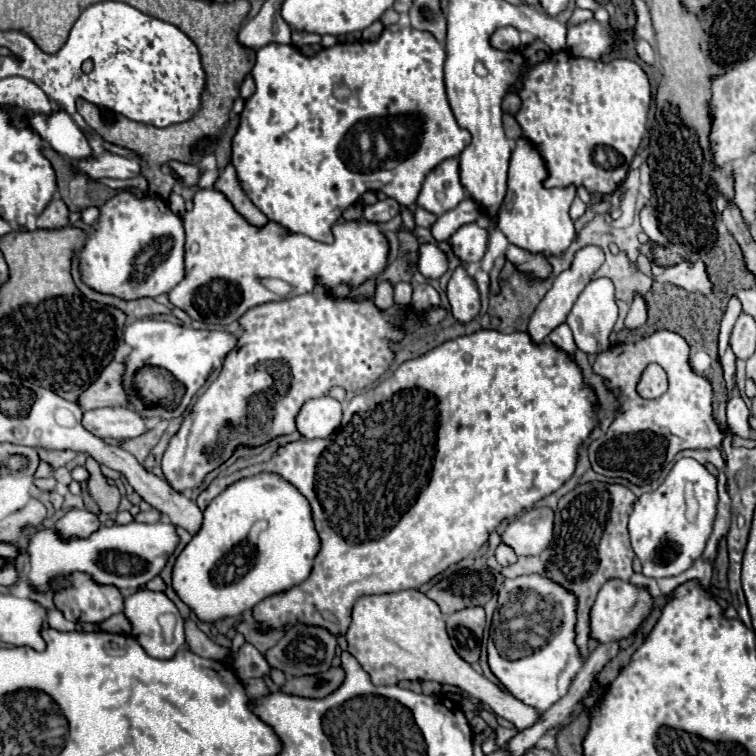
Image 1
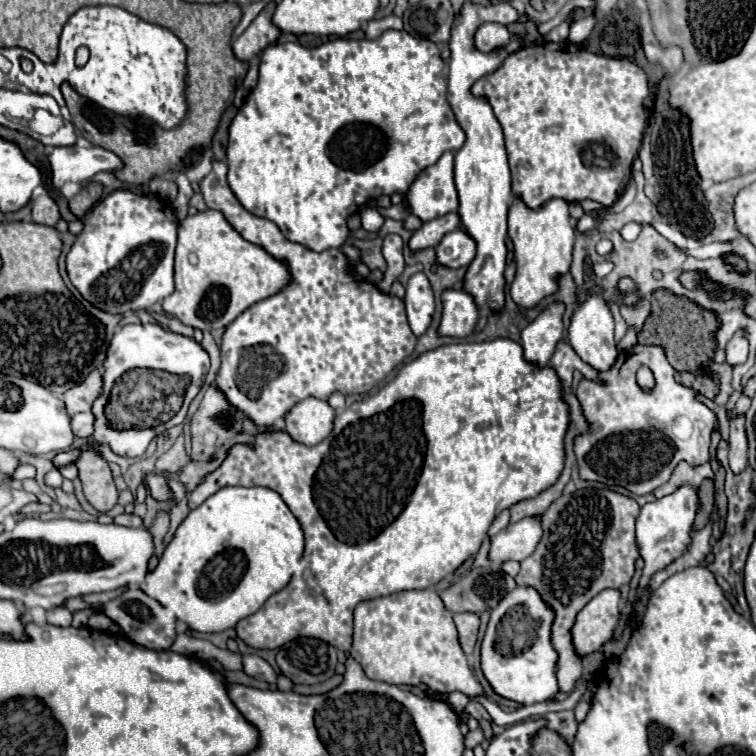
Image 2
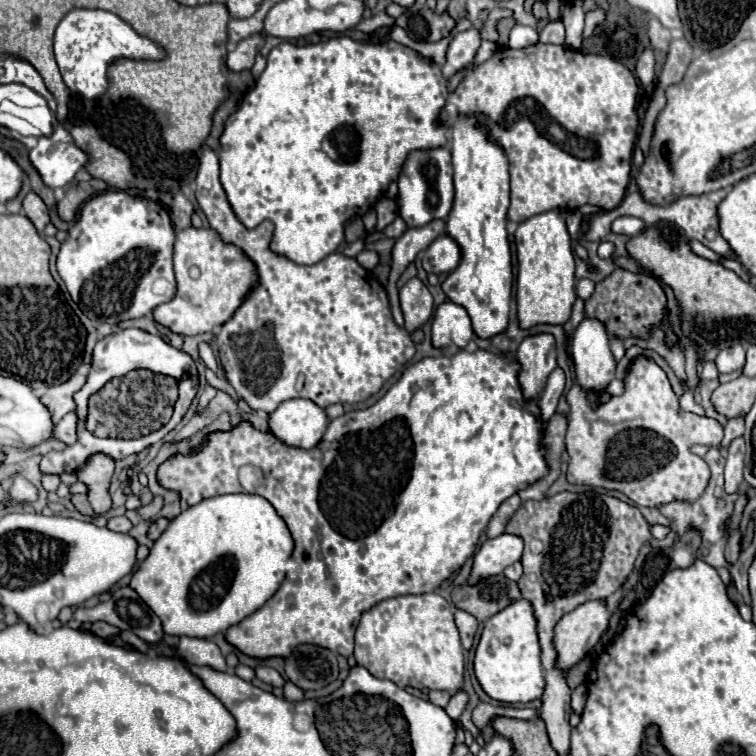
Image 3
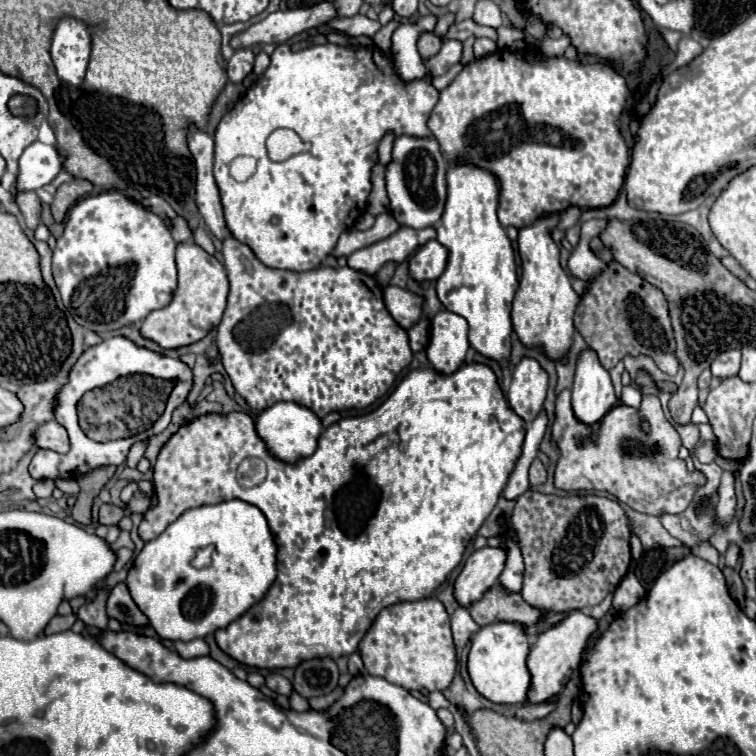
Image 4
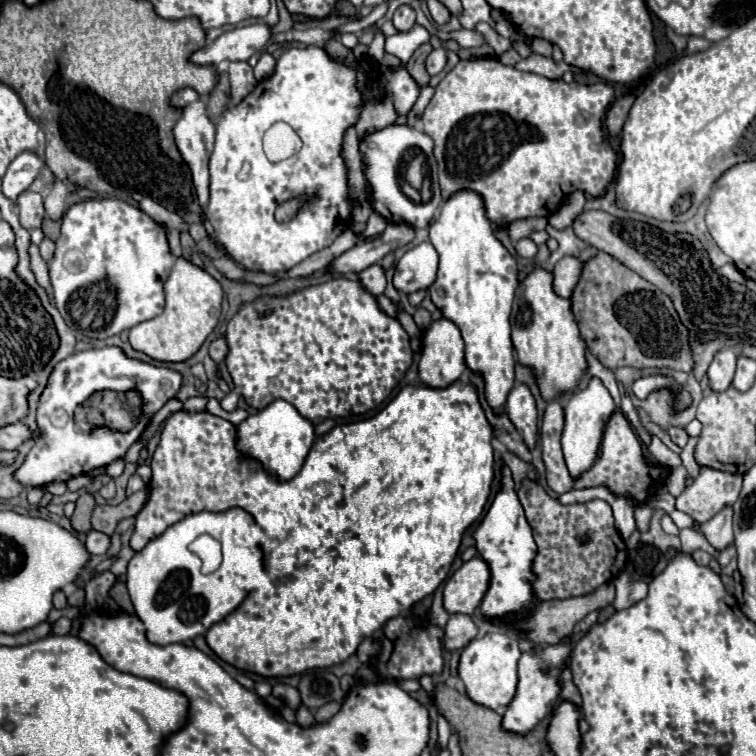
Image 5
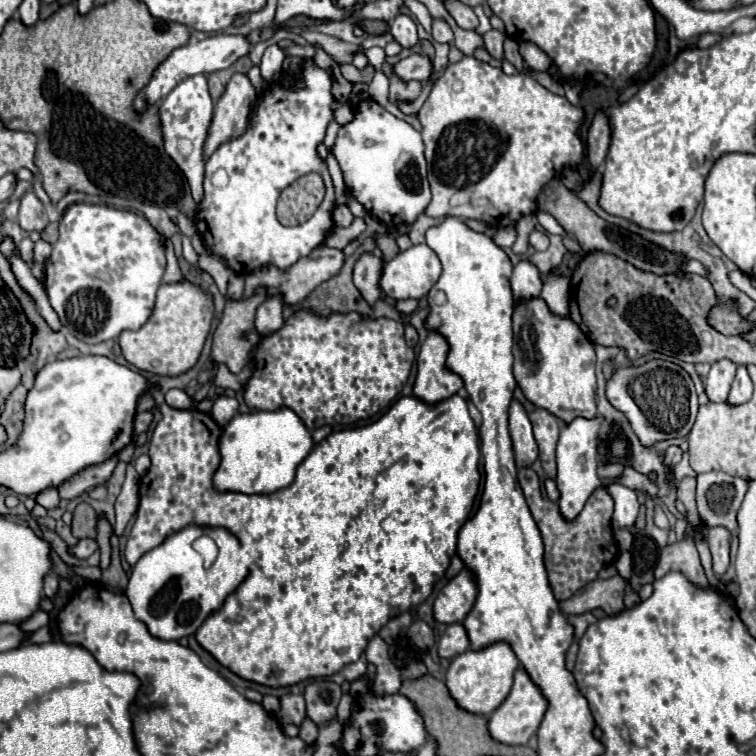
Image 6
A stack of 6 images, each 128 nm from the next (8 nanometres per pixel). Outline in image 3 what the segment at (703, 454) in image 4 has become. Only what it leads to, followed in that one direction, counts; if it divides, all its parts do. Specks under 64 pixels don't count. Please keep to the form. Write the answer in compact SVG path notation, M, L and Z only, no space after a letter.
M732 418L726 426L724 426L724 438L720 442L718 448L728 448L728 444L744 434L744 420L742 418Z

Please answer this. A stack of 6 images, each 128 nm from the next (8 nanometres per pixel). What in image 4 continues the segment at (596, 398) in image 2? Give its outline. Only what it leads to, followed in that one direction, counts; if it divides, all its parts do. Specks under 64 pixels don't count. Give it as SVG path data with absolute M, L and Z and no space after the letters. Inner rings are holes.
M564 390L558 394L556 398L556 406L554 406L554 424L552 424L552 442L558 446L560 450L560 458L556 462L556 470L554 470L554 486L566 492L580 492L580 490L604 490L612 496L618 498L618 502L628 504L630 508L644 512L644 514L678 514L682 510L686 510L696 494L698 484L704 484L704 476L700 472L690 474L686 470L686 462L678 458L678 448L680 438L678 432L674 428L674 424L664 416L660 402L656 396L642 396L642 406L640 410L628 408L626 404L618 404L614 406L608 414L605 414L604 420L600 420L598 424L598 432L592 432L590 428L586 428L584 424L580 424L574 418L572 406L570 406L570 390ZM640 418L646 418L650 424L650 434L644 434L640 430ZM586 434L588 444L578 446L580 438Z

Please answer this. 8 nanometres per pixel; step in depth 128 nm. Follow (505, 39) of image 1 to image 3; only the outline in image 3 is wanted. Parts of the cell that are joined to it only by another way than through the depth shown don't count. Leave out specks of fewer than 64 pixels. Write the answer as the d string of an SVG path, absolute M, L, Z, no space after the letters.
M470 28L466 32L458 32L450 44L448 44L448 50L446 50L446 62L444 66L440 68L442 70L442 76L444 78L450 78L454 76L460 68L464 68L464 64L472 62L476 50L480 46L480 36L478 36L478 30L476 28Z

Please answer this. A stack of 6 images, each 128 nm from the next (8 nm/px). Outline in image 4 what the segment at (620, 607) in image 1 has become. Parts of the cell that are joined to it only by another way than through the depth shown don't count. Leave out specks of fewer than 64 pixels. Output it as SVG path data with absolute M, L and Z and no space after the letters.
M574 610L570 612L560 624L544 630L536 642L530 648L528 654L528 672L530 672L530 688L528 688L528 698L526 704L534 706L534 704L544 704L548 702L552 696L558 696L562 692L562 688L568 682L568 676L572 676L572 672L578 670L580 666L580 658L582 658L582 650L586 648L588 636L596 630L596 620L592 616L588 616L582 610Z

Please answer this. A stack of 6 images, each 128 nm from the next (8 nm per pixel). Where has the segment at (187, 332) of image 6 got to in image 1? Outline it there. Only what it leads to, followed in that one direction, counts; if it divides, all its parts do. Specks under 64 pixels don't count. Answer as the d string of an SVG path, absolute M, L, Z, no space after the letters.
M198 190L194 194L194 208L182 216L184 220L184 230L186 230L186 244L184 244L184 264L186 264L186 274L182 282L170 290L168 298L170 302L184 310L192 320L210 324L210 326L228 326L236 322L246 310L264 304L264 302L274 302L280 300L278 294L270 292L262 280L264 278L278 278L288 282L294 290L290 296L296 294L306 294L314 288L316 278L326 288L334 288L340 282L348 282L350 286L358 286L368 278L376 278L388 258L388 242L384 234L378 230L376 224L360 224L360 222L344 222L334 226L334 242L332 244L322 244L322 242L310 242L306 236L296 236L282 228L280 224L268 222L262 230L250 226L240 214L234 212L232 204L224 198L222 192L218 190Z

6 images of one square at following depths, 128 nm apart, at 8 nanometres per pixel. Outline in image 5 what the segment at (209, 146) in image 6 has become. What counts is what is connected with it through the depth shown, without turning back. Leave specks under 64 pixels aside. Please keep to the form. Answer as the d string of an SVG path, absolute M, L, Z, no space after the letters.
M230 62L228 74L230 74L230 104L228 104L228 108L234 108L236 104L240 104L240 100L244 100L244 96L248 96L248 92L252 92L252 88L256 88L258 82L256 82L248 62Z

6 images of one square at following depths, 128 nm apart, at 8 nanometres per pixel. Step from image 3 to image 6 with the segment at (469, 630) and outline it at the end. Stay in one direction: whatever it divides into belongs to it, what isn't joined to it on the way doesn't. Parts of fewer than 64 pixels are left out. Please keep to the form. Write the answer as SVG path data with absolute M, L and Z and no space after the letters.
M450 624L444 632L444 636L440 638L438 656L452 660L456 654L466 652L468 646L470 646L470 642L468 642L468 634L466 634L464 626L462 624Z

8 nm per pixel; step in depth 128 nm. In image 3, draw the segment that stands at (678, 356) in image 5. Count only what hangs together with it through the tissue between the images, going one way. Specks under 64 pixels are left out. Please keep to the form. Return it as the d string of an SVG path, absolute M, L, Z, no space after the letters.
M616 268L610 276L606 276L602 282L596 284L594 294L584 302L584 316L592 316L600 320L610 338L626 340L626 338L650 338L650 328L660 328L666 316L666 294L660 282L646 274L628 272L624 268Z

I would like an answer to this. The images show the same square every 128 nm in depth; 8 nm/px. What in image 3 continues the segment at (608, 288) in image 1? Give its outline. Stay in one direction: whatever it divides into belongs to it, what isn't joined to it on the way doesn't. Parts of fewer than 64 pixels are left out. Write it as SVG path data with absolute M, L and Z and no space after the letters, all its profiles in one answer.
M584 318L572 340L576 380L584 392L604 394L614 380L616 362L610 352L608 332L598 320Z

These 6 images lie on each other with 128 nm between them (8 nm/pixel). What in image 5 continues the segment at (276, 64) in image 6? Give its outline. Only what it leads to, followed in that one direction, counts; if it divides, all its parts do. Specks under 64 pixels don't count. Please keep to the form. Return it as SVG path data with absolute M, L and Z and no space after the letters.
M264 52L254 68L254 76L260 82L260 80L266 80L268 76L272 76L274 70L276 70L276 58L270 52Z

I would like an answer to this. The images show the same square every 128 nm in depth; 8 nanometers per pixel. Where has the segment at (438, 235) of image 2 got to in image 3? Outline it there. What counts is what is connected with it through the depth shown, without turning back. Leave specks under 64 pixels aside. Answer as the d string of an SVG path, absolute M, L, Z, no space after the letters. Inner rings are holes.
M436 220L432 224L420 226L420 228L408 228L392 246L390 254L392 255L392 265L389 274L388 286L386 292L389 299L389 304L394 321L400 327L404 327L404 320L400 308L399 289L396 285L396 280L399 279L400 274L406 270L406 266L414 260L414 256L422 250L428 248L428 244L442 234L444 230L444 220ZM436 224L436 226L434 226Z

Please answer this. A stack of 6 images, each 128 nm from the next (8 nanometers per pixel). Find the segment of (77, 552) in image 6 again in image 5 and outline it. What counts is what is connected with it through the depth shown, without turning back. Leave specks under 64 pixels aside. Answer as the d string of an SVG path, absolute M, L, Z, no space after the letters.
M92 530L86 536L86 544L84 546L88 548L90 554L104 554L108 550L108 546L110 546L110 538L106 534L102 534L102 532L94 532Z

